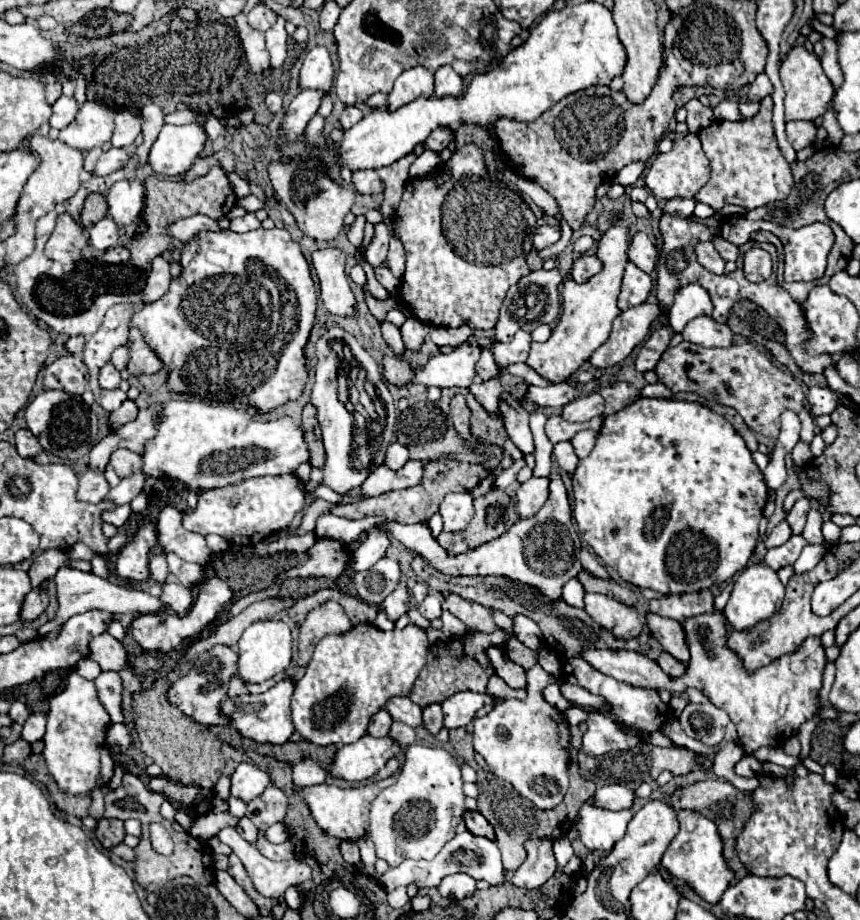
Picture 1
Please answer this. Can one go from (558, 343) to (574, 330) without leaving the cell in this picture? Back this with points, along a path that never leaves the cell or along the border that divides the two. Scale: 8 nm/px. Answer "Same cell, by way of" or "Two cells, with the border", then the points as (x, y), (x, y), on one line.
Same cell, by way of (568, 341)

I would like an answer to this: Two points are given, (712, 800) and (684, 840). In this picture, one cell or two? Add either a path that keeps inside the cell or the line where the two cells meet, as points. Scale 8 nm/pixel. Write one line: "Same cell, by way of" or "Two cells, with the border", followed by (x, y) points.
Two cells, with the border (677, 811), (681, 809), (693, 810), (716, 824), (720, 838), (722, 838), (723, 859), (725, 859), (726, 866), (733, 871), (731, 885)

